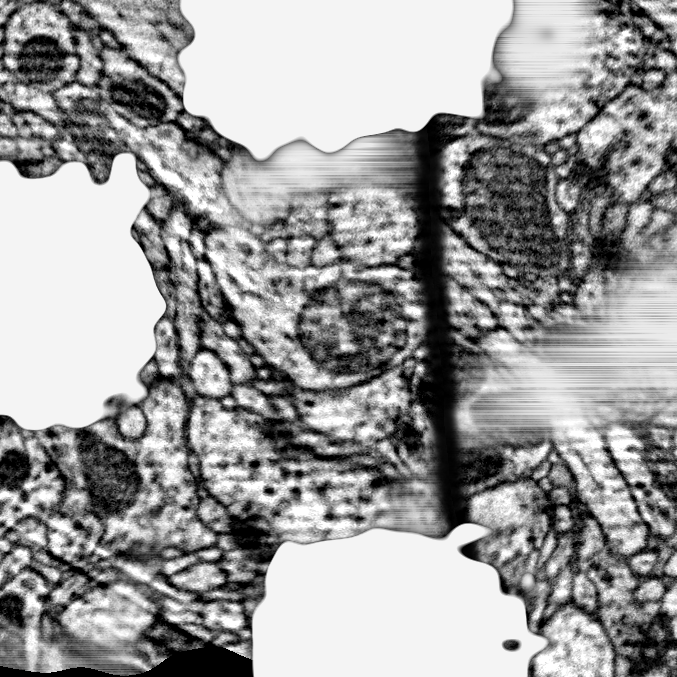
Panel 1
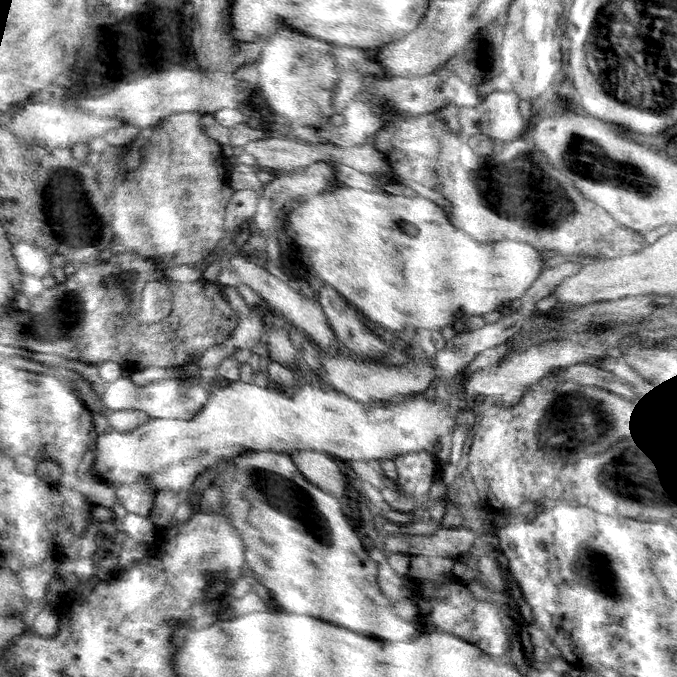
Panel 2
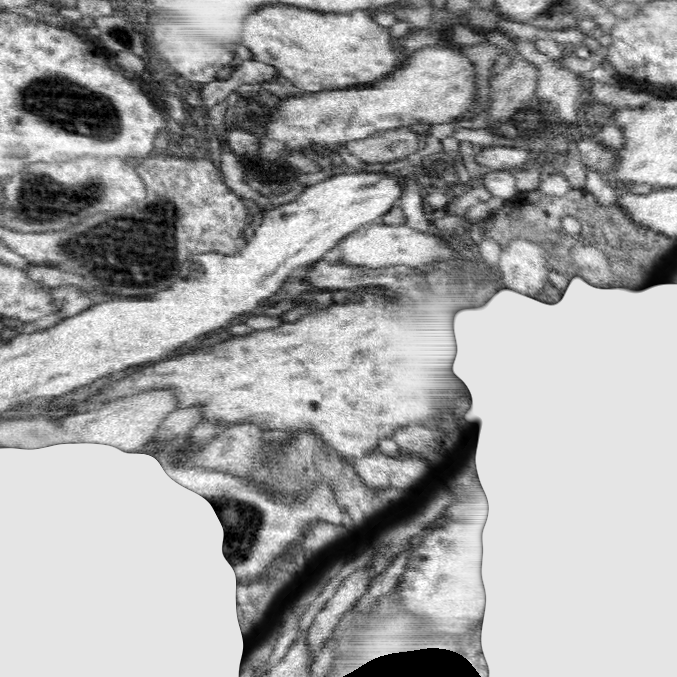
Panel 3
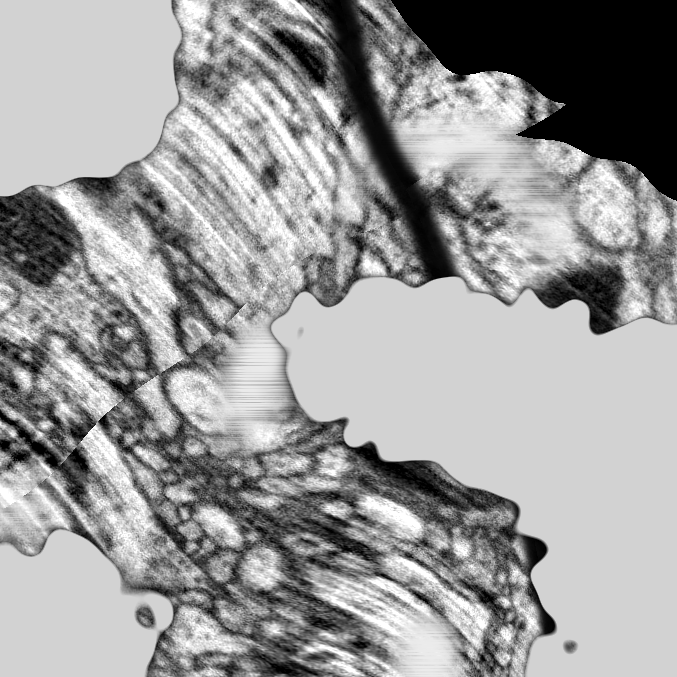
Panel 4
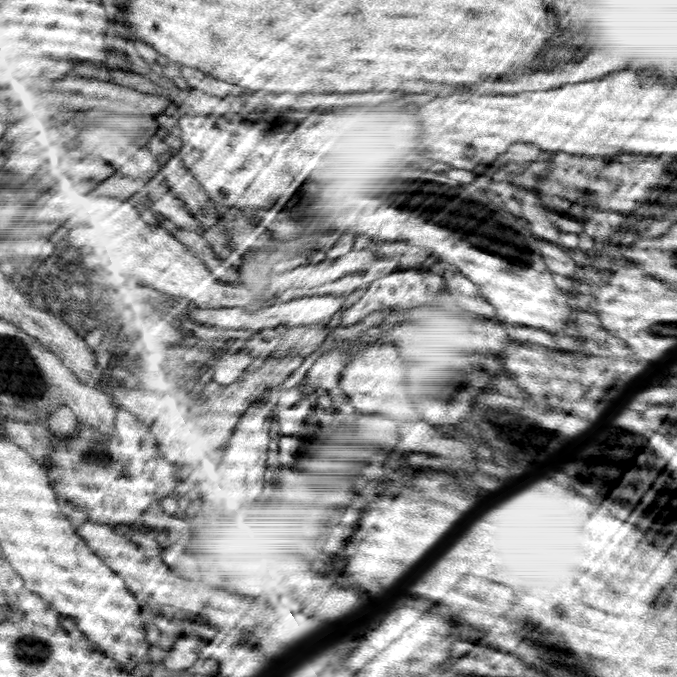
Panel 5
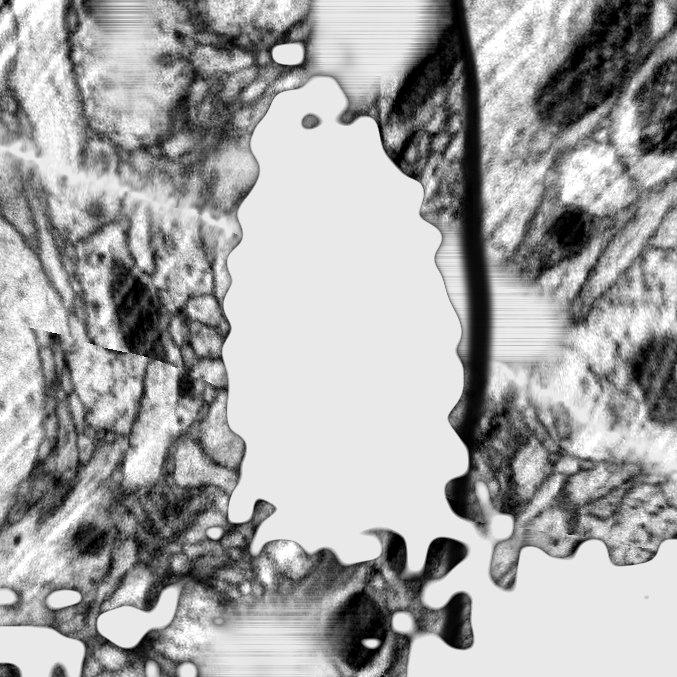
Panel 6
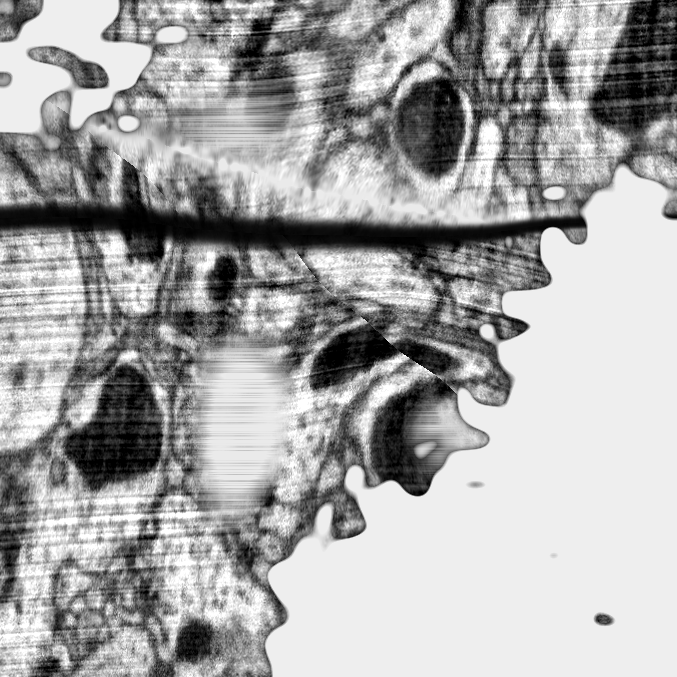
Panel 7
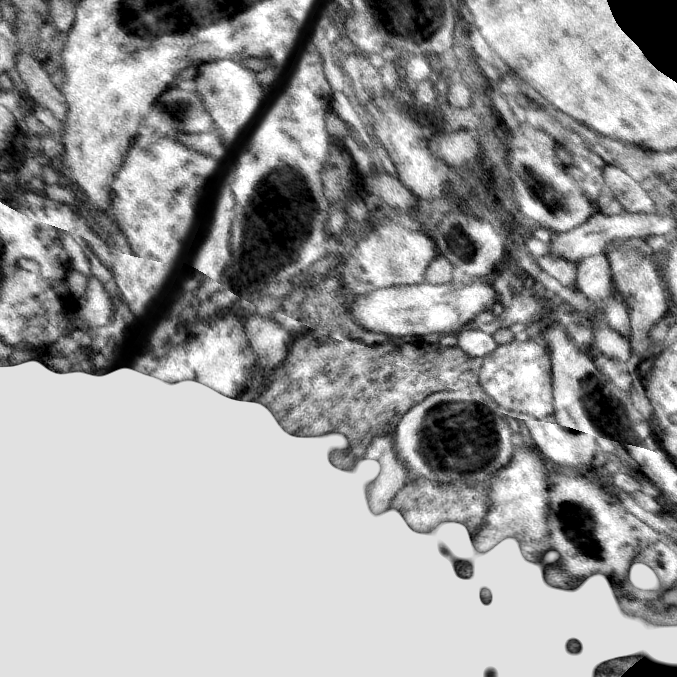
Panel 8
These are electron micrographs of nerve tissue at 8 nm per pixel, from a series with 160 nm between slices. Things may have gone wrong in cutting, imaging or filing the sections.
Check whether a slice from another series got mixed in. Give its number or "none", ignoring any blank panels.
1

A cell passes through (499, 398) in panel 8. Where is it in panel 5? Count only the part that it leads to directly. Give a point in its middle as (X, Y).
(406, 289)

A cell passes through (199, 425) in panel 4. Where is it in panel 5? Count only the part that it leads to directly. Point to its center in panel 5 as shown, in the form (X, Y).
(371, 377)

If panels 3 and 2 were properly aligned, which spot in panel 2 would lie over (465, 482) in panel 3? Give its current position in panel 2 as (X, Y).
(288, 80)

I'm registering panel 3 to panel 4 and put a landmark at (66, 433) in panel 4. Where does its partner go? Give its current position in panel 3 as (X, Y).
(259, 95)

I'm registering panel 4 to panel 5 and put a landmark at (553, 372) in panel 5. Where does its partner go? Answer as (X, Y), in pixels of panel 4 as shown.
(73, 284)

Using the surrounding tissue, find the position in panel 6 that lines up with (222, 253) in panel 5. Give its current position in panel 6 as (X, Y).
(192, 413)

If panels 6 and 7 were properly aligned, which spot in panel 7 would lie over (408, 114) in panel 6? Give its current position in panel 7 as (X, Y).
(492, 87)

